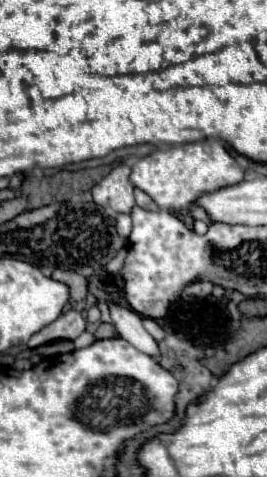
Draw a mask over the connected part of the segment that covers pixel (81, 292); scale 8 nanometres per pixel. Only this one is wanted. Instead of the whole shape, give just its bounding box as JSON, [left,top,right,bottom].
[52,269,88,309]

